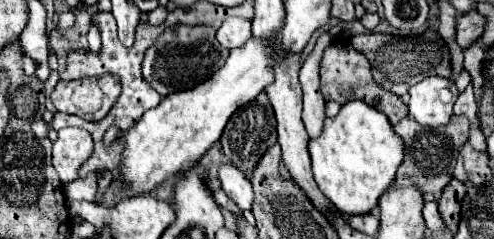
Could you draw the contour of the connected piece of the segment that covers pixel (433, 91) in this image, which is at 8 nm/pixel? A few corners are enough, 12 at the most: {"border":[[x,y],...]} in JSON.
{"border":[[429,76],[409,88],[409,116],[421,126],[449,122],[459,90]]}

